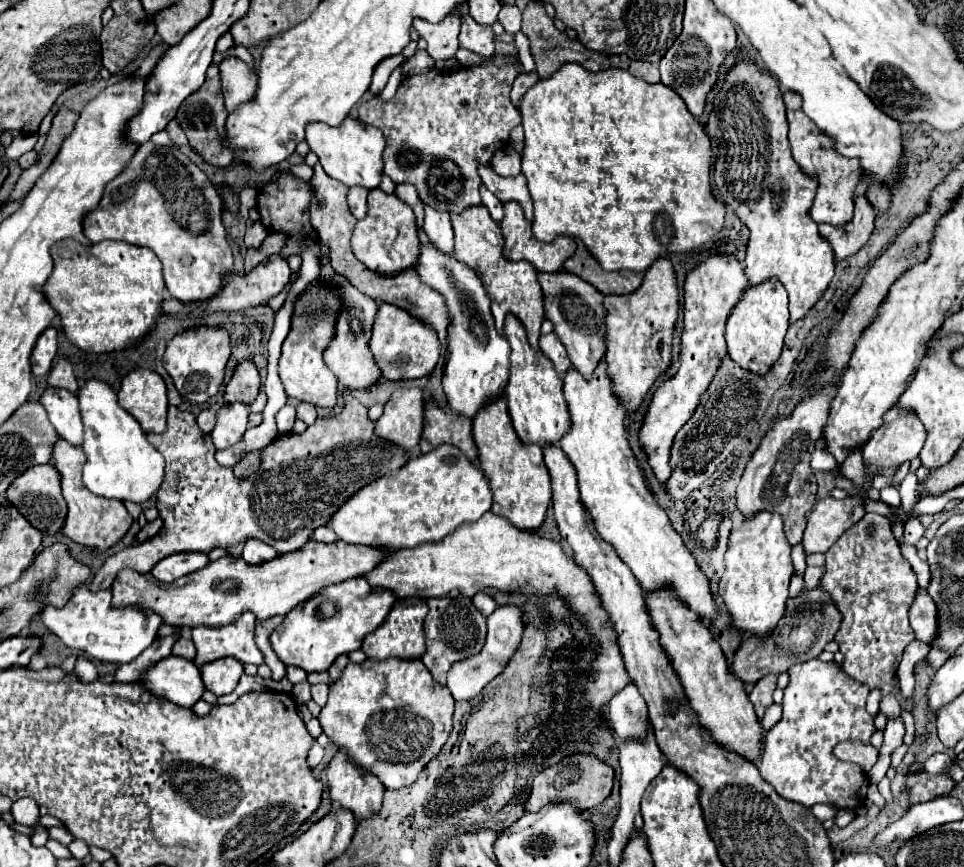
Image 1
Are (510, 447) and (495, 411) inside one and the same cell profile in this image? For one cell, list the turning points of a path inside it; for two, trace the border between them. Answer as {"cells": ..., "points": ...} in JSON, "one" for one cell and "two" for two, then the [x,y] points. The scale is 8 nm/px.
{"cells":"one","points":[[499,430]]}

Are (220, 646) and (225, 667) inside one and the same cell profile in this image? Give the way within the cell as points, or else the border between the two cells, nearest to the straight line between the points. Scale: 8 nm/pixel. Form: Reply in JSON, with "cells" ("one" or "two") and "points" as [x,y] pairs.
{"cells":"two","points":[[199,667],[205,666],[206,664],[208,664],[208,662],[215,662],[220,658],[227,657],[235,658],[237,661],[240,661],[244,665]]}

